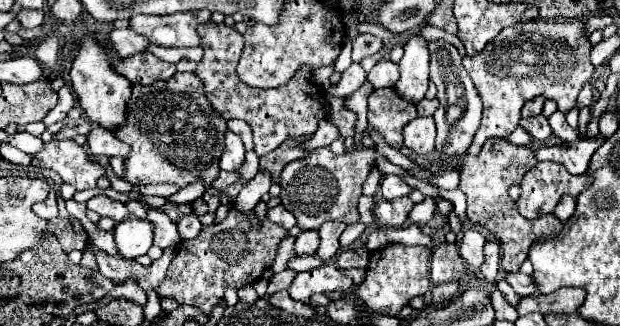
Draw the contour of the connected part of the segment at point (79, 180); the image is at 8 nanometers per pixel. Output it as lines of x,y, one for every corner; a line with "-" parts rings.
54,140
54,142
46,144
44,150
40,150
38,154
32,156
32,166
36,166
36,168
50,168
50,170
58,172
60,178
66,184
72,184
76,190
96,188
96,180
100,176
104,176
104,168
100,164
88,160
84,148
78,142
74,142
74,140

